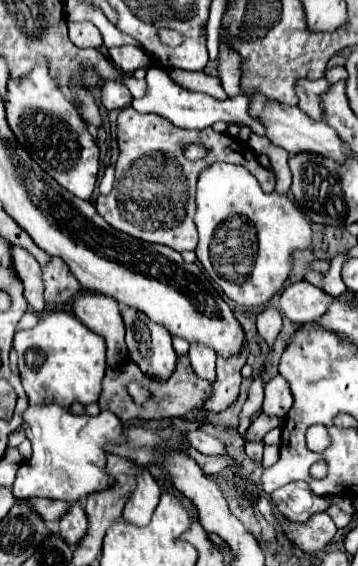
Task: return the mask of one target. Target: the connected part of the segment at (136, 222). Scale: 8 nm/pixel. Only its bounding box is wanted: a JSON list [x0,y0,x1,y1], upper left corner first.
[99,107,275,253]

